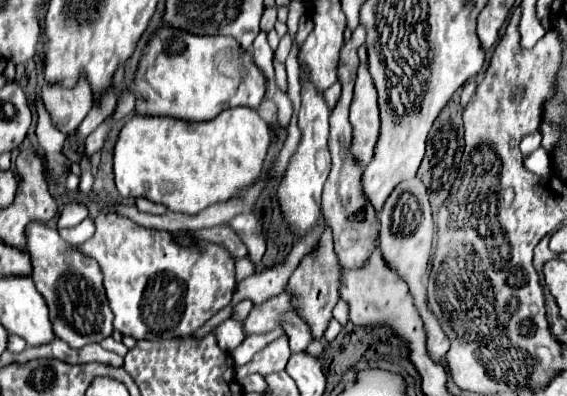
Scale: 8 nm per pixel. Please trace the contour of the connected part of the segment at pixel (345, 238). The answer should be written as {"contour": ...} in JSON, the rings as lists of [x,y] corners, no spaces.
{"contour":[[[359,25],[353,31],[349,43],[341,49],[339,81],[343,85],[343,93],[341,93],[341,99],[339,99],[337,107],[333,109],[333,113],[329,117],[329,125],[331,125],[329,151],[331,151],[333,167],[331,167],[331,173],[329,173],[329,177],[325,181],[325,189],[323,189],[323,213],[325,213],[325,223],[333,229],[337,257],[339,257],[339,261],[341,261],[341,265],[345,269],[359,269],[359,267],[363,267],[367,263],[367,259],[371,257],[373,249],[379,245],[379,219],[377,219],[377,211],[373,209],[373,205],[367,201],[367,197],[363,193],[363,187],[361,187],[363,167],[359,165],[359,161],[351,153],[353,127],[349,123],[349,103],[351,103],[353,85],[355,85],[357,67],[359,67],[357,49],[365,43],[365,37],[367,37],[365,25]]]}

